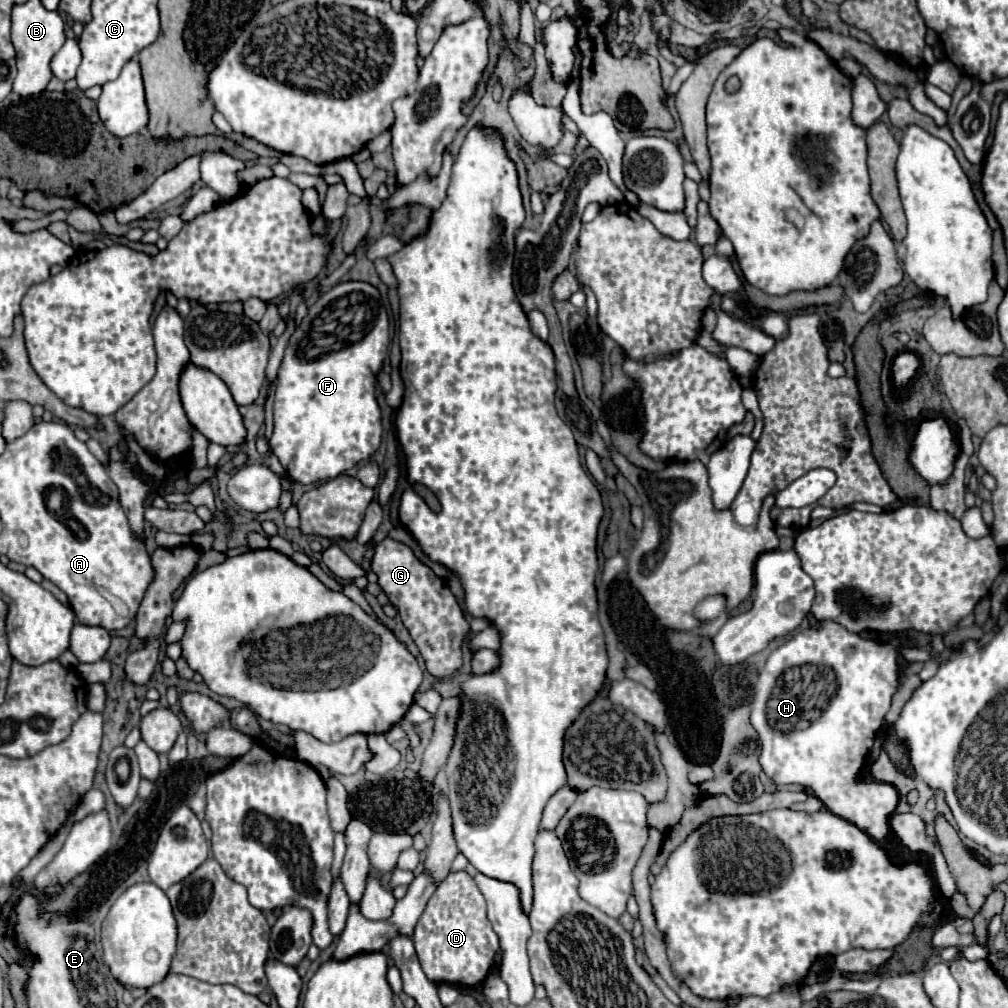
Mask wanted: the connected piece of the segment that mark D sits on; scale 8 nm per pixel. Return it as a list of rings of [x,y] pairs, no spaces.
[[[466,870],[450,872],[436,888],[424,916],[414,928],[414,948],[420,966],[430,982],[448,982],[458,986],[478,986],[490,974],[496,952],[500,950],[500,938],[488,924],[484,896],[476,888],[476,882]]]

